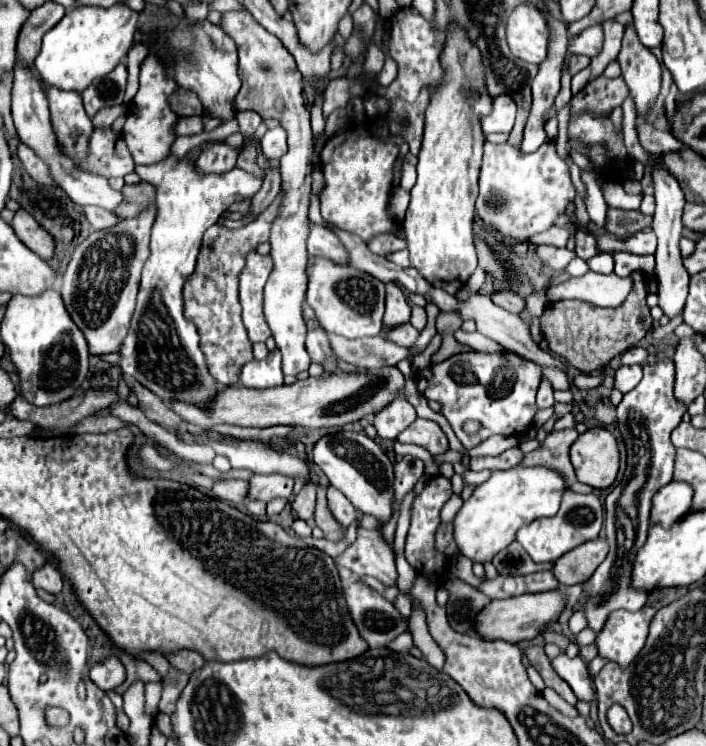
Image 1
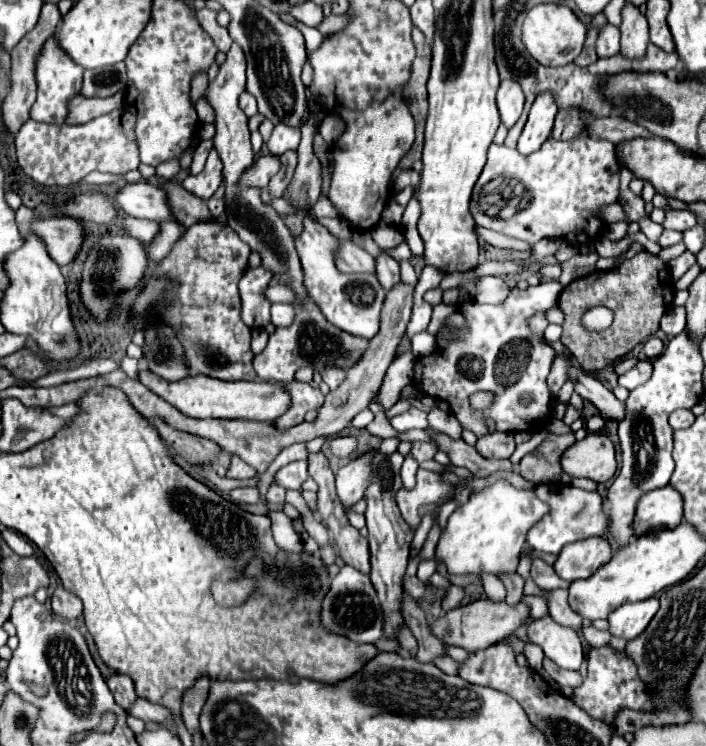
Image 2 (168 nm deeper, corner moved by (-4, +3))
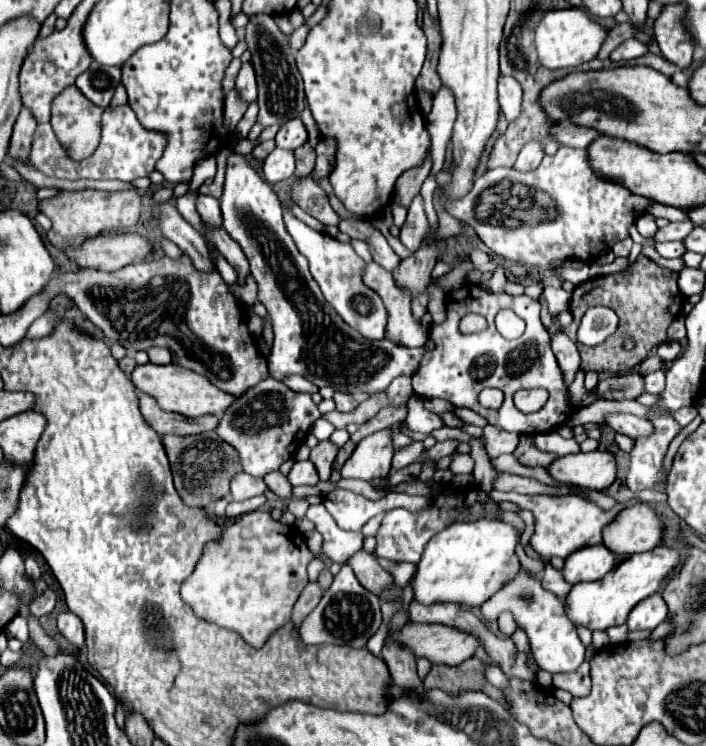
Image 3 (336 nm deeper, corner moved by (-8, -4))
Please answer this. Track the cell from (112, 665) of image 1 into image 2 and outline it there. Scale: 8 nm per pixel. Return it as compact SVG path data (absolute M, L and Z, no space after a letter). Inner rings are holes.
M112 674L108 680L106 680L110 692L114 694L114 700L118 706L122 706L126 712L130 710L130 706L136 702L136 692L134 692L134 684L128 676L122 676L122 674Z

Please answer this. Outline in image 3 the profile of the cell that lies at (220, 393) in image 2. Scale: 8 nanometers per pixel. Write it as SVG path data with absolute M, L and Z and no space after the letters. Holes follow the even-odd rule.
M154 363L138 365L130 377L132 377L132 383L136 385L136 389L144 391L146 395L152 395L160 403L162 409L186 415L188 419L202 417L208 413L210 415L224 415L224 411L236 401L234 395L220 391L202 375L196 375L184 367L176 367L174 363L170 363L170 365L154 365Z

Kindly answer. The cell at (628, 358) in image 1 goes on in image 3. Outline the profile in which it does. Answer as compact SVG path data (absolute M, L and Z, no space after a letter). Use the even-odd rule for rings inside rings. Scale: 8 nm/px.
M664 341L664 343L656 349L656 353L658 353L658 357L660 357L662 361L672 361L672 359L676 359L676 355L680 355L680 351L682 351L682 347L680 347L680 343L676 343L676 341Z

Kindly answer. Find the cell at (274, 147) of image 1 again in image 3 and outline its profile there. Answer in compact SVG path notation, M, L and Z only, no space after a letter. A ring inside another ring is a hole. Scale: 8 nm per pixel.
M292 119L292 123L284 123L284 127L280 127L280 131L276 133L276 145L282 149L294 151L300 145L304 145L304 141L308 141L308 133L300 119Z

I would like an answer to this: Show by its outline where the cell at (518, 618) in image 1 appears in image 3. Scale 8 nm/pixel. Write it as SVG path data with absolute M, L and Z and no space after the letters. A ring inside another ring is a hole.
M408 623L394 635L394 639L410 647L416 657L428 657L432 663L444 665L460 665L474 657L480 647L480 639L476 635L438 623Z

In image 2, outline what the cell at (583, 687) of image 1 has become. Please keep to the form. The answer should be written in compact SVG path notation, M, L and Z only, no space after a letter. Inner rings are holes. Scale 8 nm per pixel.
M550 614L528 624L528 642L538 644L544 656L560 668L578 670L582 664L582 642L572 628L556 624Z

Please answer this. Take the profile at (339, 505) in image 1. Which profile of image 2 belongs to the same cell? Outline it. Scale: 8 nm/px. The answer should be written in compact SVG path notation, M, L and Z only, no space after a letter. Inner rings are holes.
M366 452L364 456L348 462L344 468L338 470L336 490L342 504L352 506L364 496L368 488L368 472L372 472L372 468L368 468L368 460L372 460L372 452Z

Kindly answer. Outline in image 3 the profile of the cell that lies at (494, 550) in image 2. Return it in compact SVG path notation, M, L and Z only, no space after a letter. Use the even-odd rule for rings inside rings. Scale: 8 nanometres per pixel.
M498 519L448 525L436 537L432 537L424 549L412 581L414 597L426 605L452 601L468 607L480 607L522 571L516 555L518 541L518 527Z

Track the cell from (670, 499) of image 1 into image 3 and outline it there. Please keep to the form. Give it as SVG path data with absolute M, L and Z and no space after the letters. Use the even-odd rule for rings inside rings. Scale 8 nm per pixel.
M636 503L620 513L620 519L604 531L604 545L618 555L634 555L652 551L660 545L664 523L656 509L648 503Z

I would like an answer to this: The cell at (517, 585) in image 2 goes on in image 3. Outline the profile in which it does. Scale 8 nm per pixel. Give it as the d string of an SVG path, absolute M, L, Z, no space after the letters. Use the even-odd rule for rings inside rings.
M520 625L516 627L516 631L514 631L514 635L512 635L512 641L514 641L514 645L516 645L518 651L522 651L522 653L528 653L528 651L530 651L528 637L526 637L526 633L524 633L524 629L522 629Z

